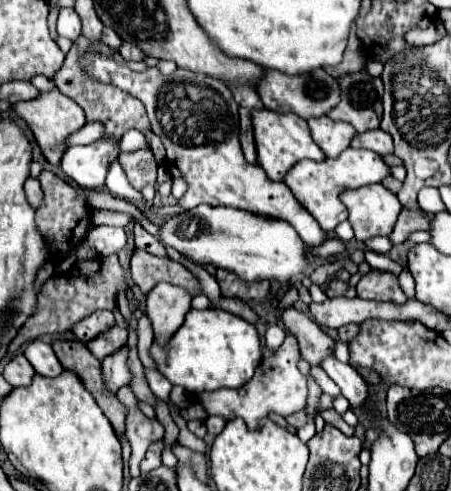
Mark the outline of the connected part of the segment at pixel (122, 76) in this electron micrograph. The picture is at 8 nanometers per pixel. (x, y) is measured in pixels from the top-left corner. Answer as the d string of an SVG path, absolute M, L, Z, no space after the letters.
M84 51L80 55L80 65L90 79L128 91L144 103L152 131L166 147L170 175L182 177L188 185L188 191L178 201L184 211L190 211L200 203L226 205L288 221L308 247L316 247L326 239L326 233L294 199L286 183L272 181L264 175L262 167L246 163L238 141L238 103L222 79L186 71L182 67L172 75L162 75L156 67L136 73L98 51Z

